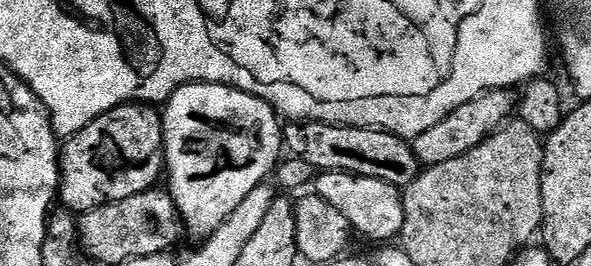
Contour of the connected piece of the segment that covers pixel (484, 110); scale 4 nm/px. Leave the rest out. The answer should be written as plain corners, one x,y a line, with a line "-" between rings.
494,89
476,101
464,105
461,109
456,109
445,121
414,139
416,156
425,166
431,167
446,163
450,159
458,159
472,149
476,149
494,133
509,124
508,116
512,113
512,96
514,93
511,89

